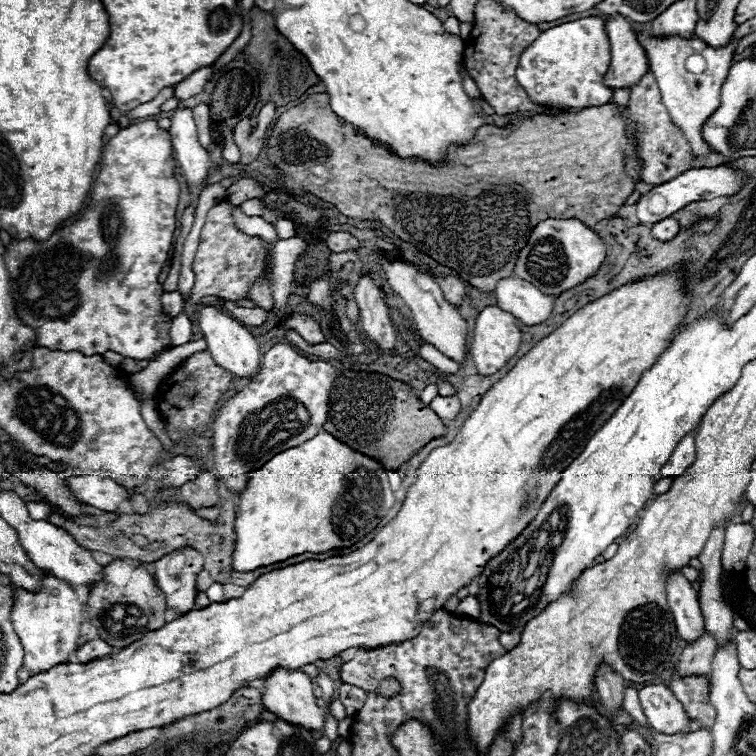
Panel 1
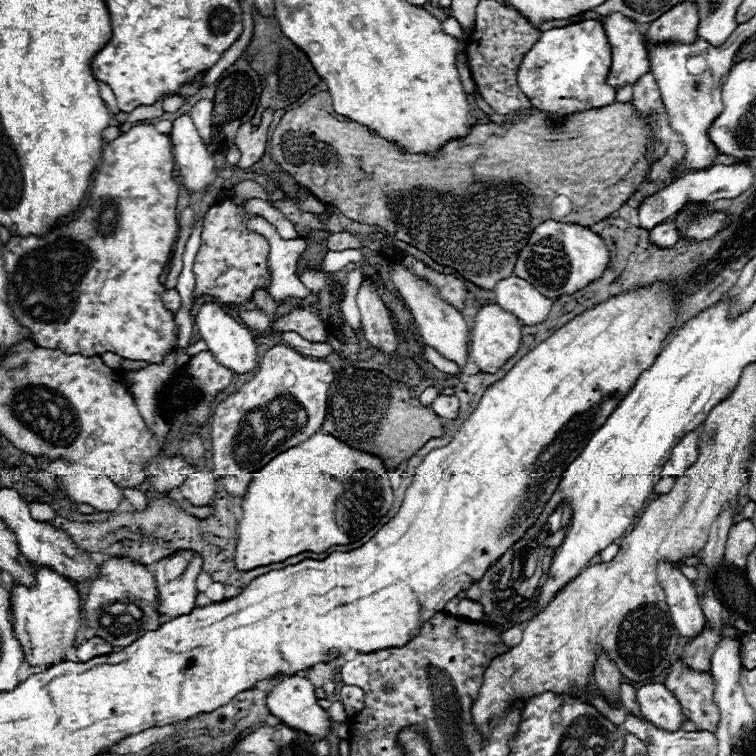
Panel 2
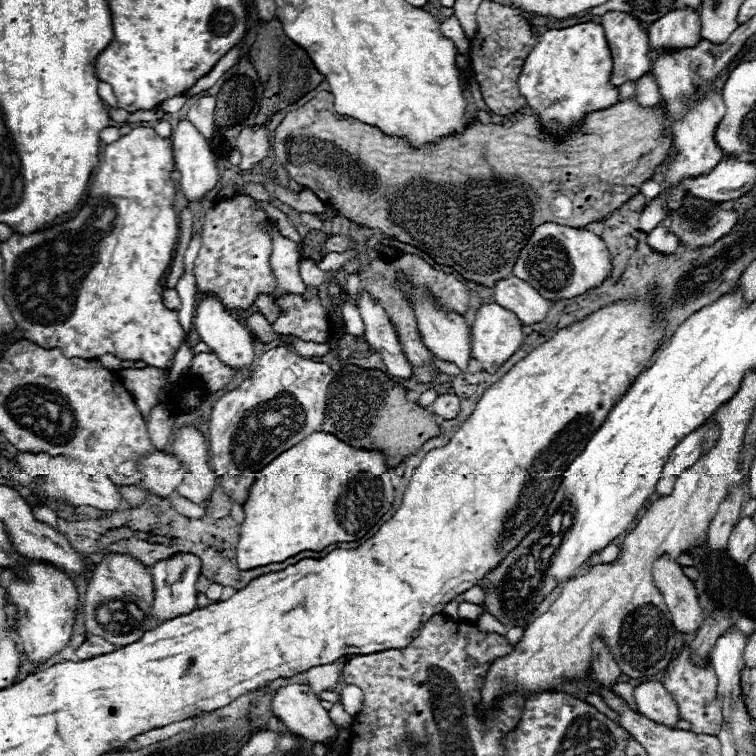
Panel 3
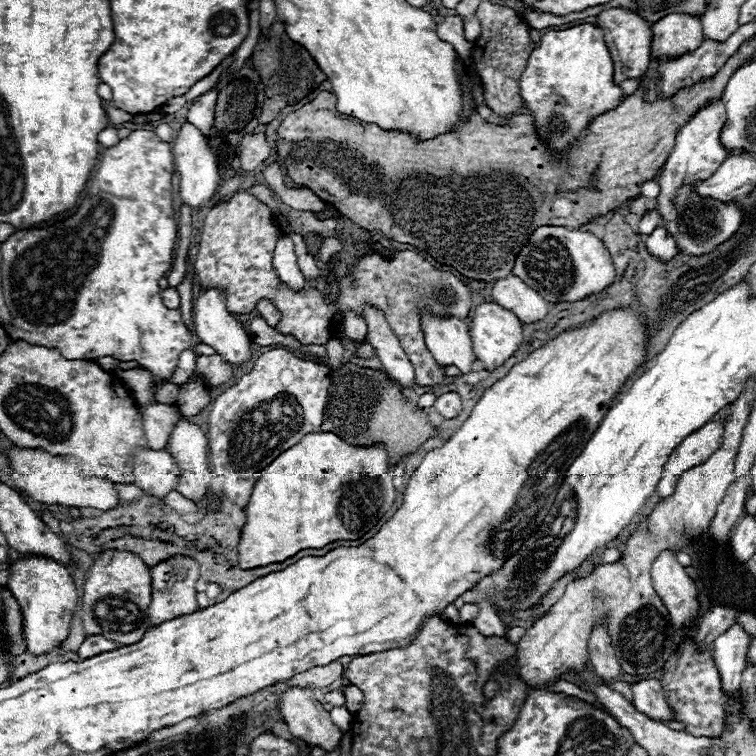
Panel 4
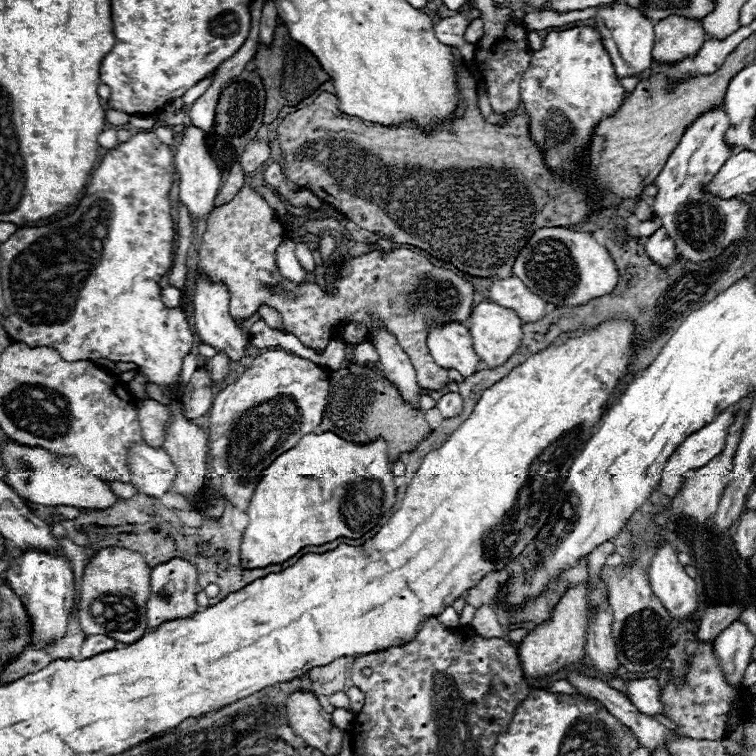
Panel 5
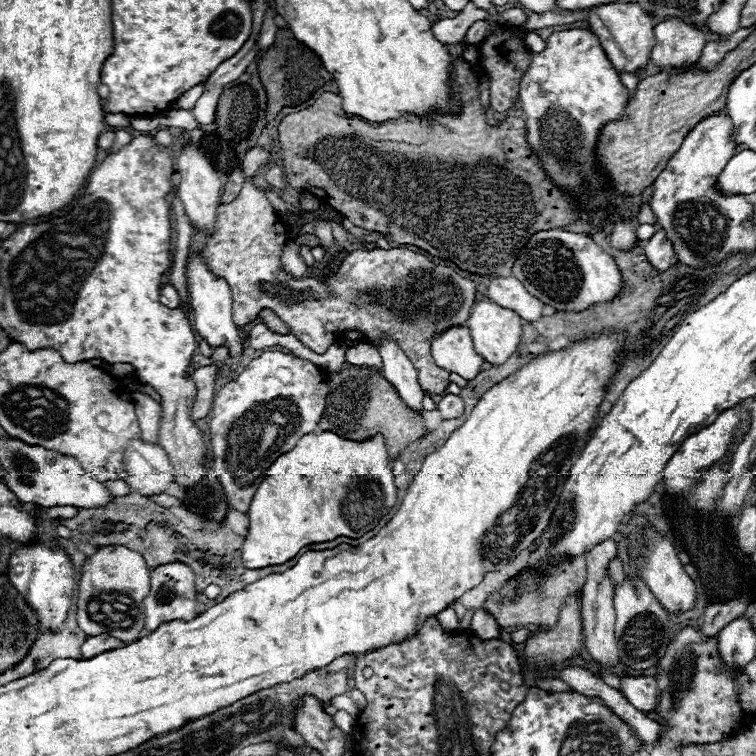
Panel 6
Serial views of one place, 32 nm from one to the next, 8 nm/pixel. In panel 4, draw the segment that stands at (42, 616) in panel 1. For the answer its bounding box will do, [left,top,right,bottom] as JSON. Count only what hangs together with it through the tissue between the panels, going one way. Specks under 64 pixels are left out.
[8,554,78,654]

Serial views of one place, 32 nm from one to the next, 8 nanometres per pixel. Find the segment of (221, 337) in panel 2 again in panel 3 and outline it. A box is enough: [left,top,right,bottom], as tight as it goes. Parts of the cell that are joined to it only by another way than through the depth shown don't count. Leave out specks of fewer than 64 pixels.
[194,294,254,368]

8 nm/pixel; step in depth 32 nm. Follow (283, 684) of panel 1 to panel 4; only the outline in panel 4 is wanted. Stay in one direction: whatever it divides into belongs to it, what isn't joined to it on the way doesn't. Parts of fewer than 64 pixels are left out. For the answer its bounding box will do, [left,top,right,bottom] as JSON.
[280,688,342,752]

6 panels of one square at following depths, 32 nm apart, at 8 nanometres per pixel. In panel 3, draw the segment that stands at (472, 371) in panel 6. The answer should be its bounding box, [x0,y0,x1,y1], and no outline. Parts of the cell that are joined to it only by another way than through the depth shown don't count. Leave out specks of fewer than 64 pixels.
[414,294,472,372]

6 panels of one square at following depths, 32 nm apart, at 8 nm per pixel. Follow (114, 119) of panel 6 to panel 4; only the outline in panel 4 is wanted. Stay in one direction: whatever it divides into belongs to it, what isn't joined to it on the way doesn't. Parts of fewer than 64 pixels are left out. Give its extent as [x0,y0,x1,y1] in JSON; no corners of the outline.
[106,106,132,124]

